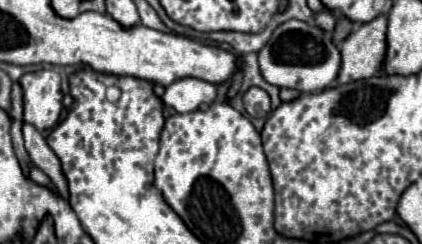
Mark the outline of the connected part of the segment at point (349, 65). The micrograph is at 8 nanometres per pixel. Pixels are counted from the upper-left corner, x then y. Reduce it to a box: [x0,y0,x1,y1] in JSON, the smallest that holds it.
[338,16,388,84]

